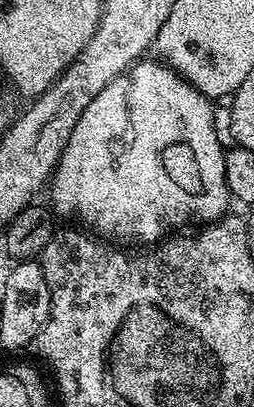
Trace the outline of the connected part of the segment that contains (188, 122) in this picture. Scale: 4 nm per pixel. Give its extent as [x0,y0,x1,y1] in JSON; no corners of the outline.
[51,58,231,245]

